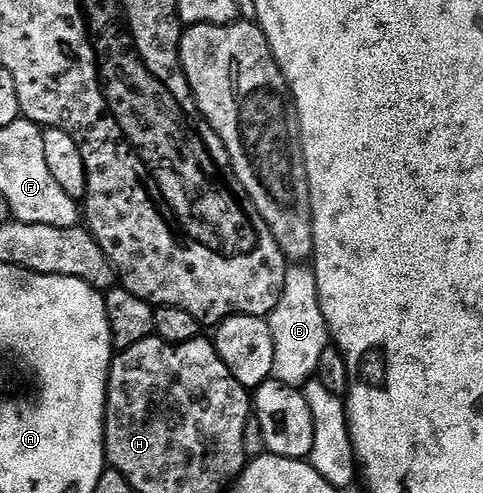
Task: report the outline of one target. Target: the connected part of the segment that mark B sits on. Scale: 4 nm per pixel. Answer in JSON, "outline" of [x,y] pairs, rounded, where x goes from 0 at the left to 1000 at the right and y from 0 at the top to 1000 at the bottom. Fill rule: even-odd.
{"outline":[[[638,538],[598,540],[576,619],[553,641],[559,675],[565,677],[567,736],[561,767],[584,781],[621,789],[650,767],[658,730],[683,702],[679,653],[667,635],[658,602],[658,570],[652,548]]]}

